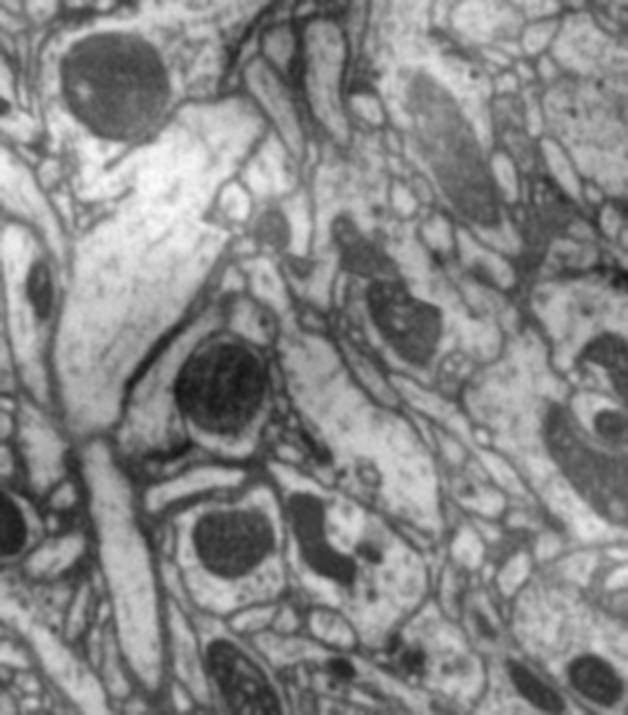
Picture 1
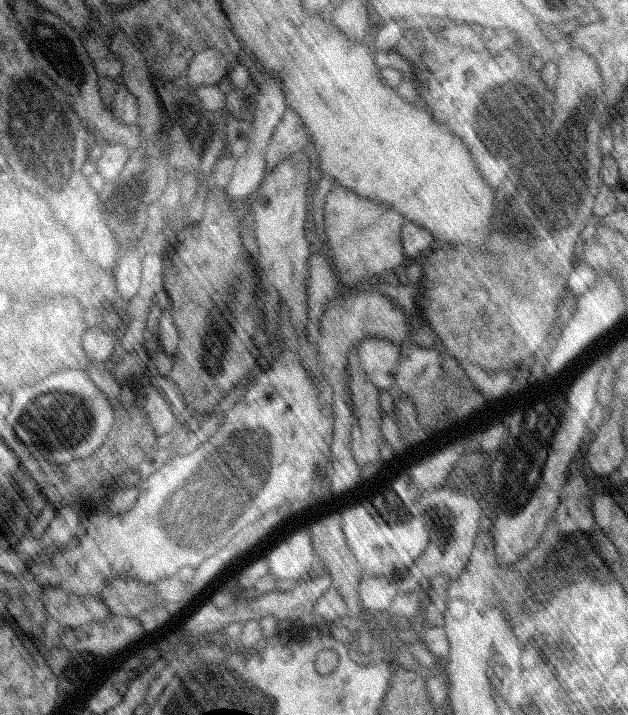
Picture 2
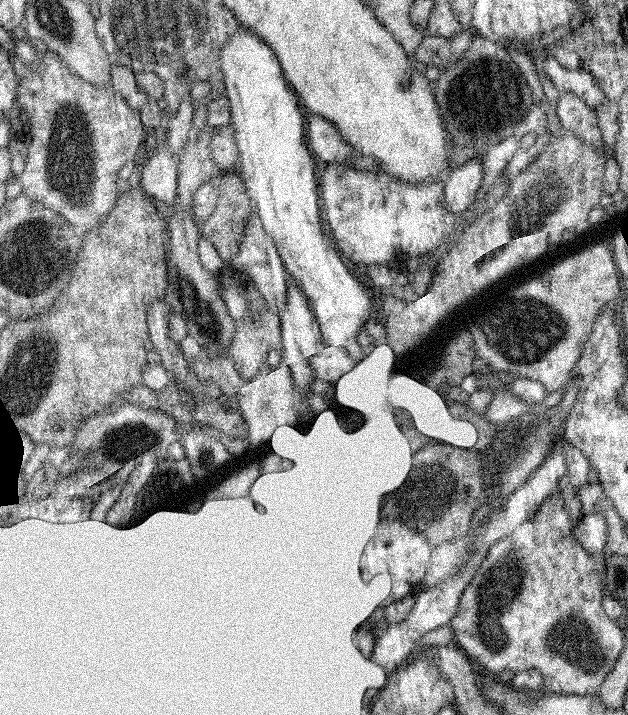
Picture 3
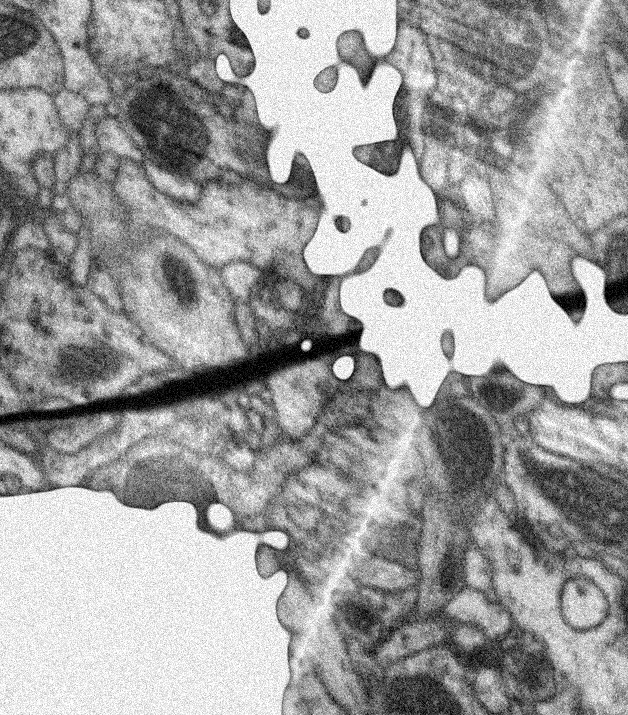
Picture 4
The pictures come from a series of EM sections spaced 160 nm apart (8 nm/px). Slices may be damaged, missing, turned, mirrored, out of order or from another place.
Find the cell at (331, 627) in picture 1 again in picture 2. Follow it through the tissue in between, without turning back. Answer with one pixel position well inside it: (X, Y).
(290, 557)

